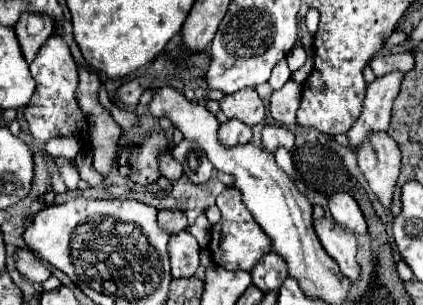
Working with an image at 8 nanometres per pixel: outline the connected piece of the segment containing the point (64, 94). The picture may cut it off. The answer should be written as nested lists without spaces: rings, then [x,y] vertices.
[[[58,34],[50,36],[42,44],[38,56],[30,64],[30,74],[36,80],[36,92],[30,98],[30,104],[24,108],[24,116],[28,120],[30,134],[40,142],[54,138],[54,136],[80,136],[86,126],[86,118],[80,112],[78,102],[74,98],[74,90],[78,86],[76,62],[70,54],[68,44]]]

